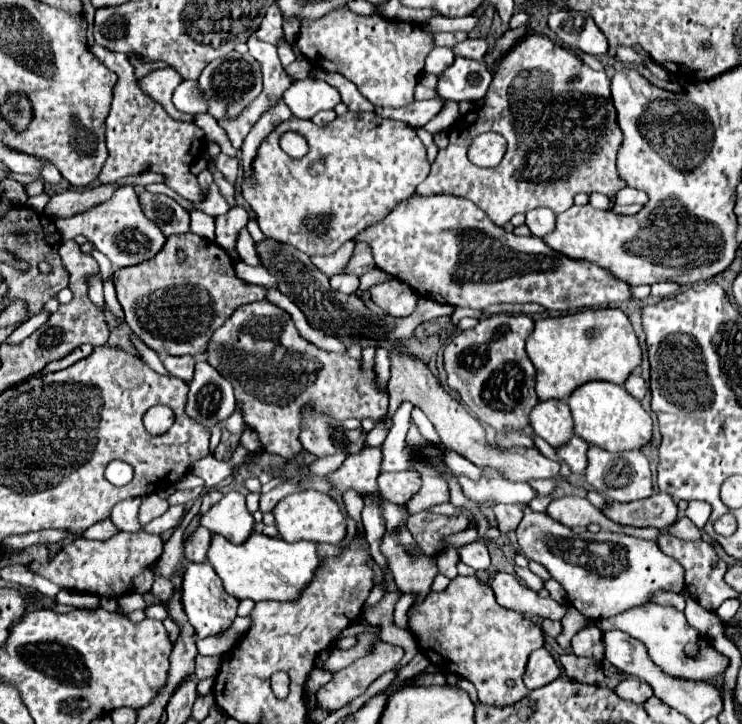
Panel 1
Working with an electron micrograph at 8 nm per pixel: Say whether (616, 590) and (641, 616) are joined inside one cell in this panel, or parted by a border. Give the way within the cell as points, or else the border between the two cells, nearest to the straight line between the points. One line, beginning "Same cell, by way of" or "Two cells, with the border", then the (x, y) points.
Two cells, with the border (594, 622), (614, 617), (621, 612), (625, 612), (625, 610), (650, 603)

